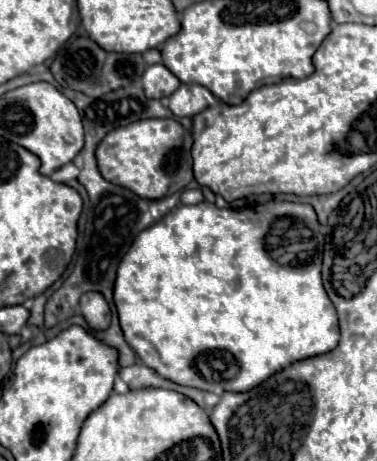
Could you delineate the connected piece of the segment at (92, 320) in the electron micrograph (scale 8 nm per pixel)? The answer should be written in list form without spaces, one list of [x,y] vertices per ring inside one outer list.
[[[88,292],[80,298],[80,308],[88,324],[96,330],[104,330],[110,324],[110,306],[102,294]]]

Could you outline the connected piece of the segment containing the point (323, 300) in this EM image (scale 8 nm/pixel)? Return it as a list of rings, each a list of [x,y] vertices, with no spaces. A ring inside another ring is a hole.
[[[272,200],[266,204],[256,204],[238,210],[216,208],[216,204],[212,202],[200,202],[192,206],[180,204],[172,212],[168,212],[160,222],[142,230],[118,266],[118,276],[114,284],[114,304],[120,316],[124,338],[148,368],[152,368],[162,378],[168,378],[176,384],[192,386],[214,394],[252,390],[252,386],[258,386],[260,382],[264,382],[264,378],[270,378],[272,374],[280,372],[284,366],[290,366],[292,362],[304,358],[326,354],[328,350],[336,348],[336,342],[340,340],[338,316],[322,286],[322,274],[320,274],[322,250],[324,250],[324,234],[320,232],[320,222],[310,204]]]

